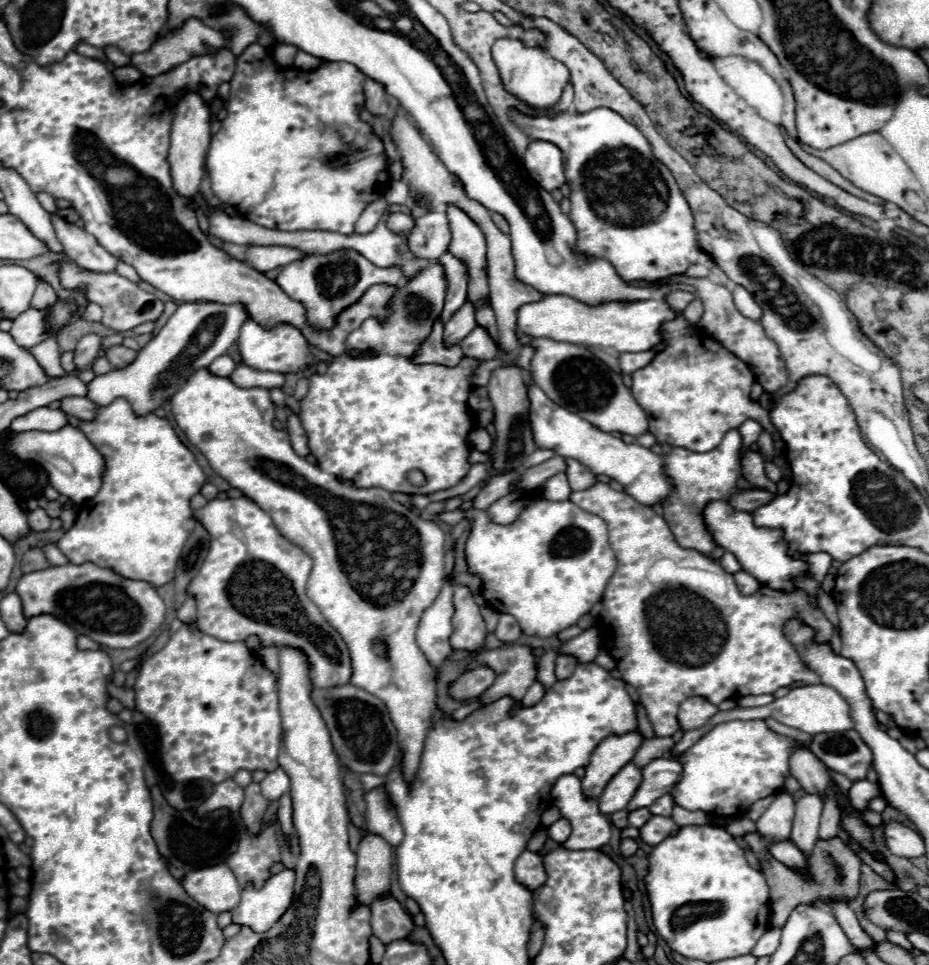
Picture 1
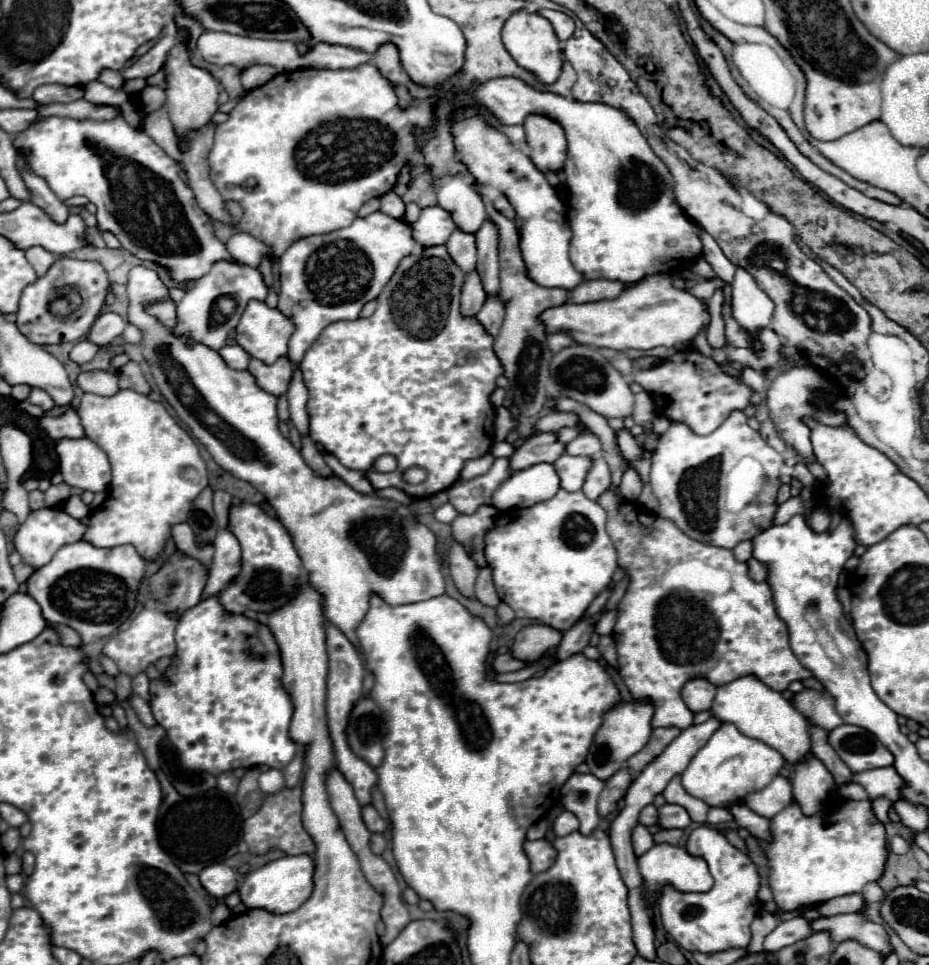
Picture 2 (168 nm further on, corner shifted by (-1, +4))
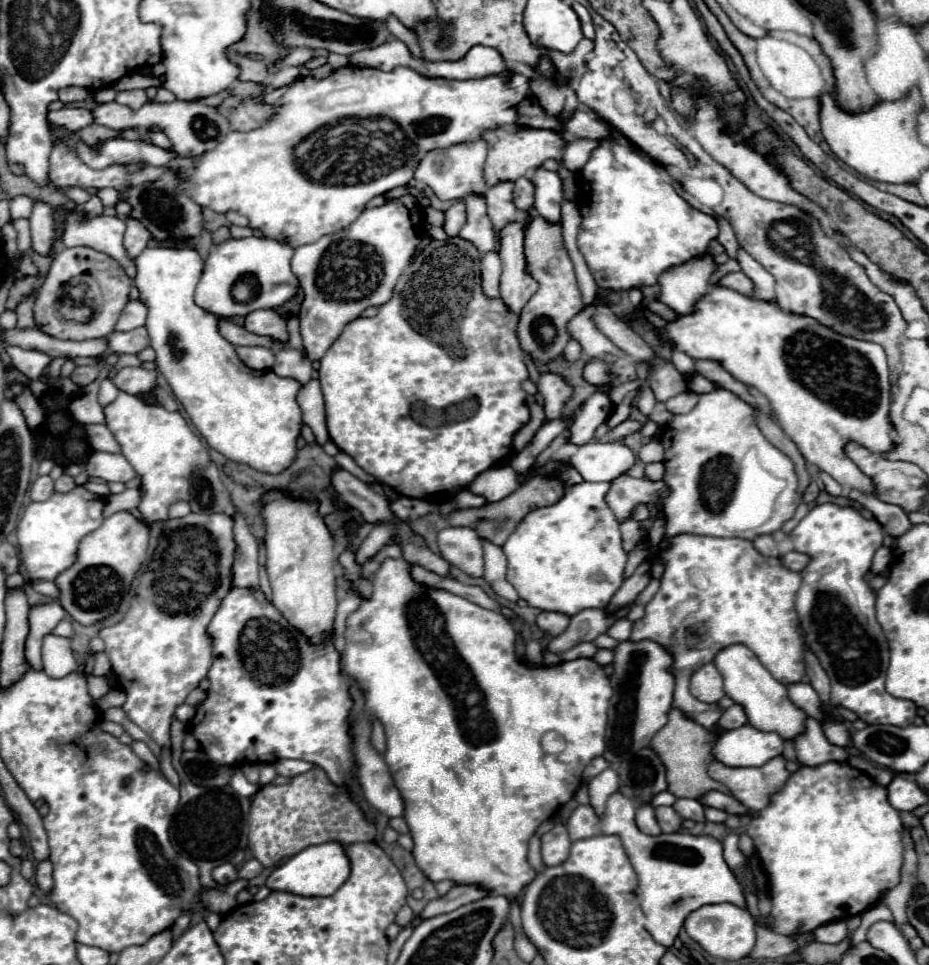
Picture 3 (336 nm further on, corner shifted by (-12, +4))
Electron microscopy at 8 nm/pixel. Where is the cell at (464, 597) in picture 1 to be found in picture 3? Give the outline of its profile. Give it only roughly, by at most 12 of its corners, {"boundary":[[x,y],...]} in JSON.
{"boundary":[[470,527],[436,535],[446,561],[482,577],[482,541]]}

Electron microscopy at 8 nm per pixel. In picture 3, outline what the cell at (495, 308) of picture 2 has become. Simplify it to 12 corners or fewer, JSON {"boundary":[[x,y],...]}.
{"boundary":[[520,221],[500,229],[500,297],[512,313],[528,303],[538,283],[528,273]]}

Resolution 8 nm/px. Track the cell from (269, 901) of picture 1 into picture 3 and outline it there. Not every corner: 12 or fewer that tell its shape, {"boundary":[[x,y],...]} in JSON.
{"boundary":[[340,841],[310,845],[266,885],[328,897],[350,877]]}

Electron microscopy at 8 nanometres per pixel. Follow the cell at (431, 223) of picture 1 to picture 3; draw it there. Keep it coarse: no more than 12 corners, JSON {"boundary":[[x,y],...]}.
{"boundary":[[464,201],[454,203],[446,215],[444,231],[456,237],[466,223]]}

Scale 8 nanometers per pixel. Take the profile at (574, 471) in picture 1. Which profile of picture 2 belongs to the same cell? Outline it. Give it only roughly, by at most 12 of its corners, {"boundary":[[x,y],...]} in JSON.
{"boundary":[[595,457],[585,477],[583,493],[595,501],[611,487],[603,457]]}

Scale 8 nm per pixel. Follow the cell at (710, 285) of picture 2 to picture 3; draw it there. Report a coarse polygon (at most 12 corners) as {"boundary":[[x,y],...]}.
{"boundary":[[742,271],[726,275],[720,285],[744,295],[754,293],[754,283]]}

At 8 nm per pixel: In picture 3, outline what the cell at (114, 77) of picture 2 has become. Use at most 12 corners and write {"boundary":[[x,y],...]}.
{"boundary":[[144,89],[122,91],[116,103],[140,109],[148,103]]}

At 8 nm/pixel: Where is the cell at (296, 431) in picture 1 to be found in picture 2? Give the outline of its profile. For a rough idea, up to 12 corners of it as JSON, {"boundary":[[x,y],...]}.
{"boundary":[[301,435],[301,455],[319,475],[331,475],[309,435]]}

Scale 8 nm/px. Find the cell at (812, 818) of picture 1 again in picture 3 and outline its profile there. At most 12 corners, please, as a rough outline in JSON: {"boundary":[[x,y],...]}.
{"boundary":[[808,717],[794,737],[802,765],[844,761],[844,747],[832,745],[820,721]]}

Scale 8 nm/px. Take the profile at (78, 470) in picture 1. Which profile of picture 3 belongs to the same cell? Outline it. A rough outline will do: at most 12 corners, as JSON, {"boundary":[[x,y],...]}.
{"boundary":[[92,453],[84,479],[104,481],[132,481],[136,471],[124,455]]}

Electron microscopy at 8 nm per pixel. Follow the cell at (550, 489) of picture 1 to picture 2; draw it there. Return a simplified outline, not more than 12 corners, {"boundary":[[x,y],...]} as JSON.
{"boundary":[[561,455],[561,489],[579,491],[593,457]]}

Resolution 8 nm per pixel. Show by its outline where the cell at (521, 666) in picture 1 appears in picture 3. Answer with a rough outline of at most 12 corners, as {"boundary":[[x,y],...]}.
{"boundary":[[542,611],[536,625],[552,637],[564,633],[570,617]]}

